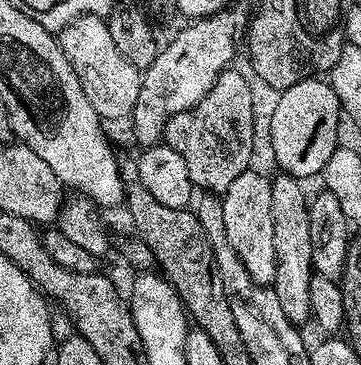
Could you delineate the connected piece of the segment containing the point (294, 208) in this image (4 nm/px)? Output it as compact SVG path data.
M276 173L271 178L273 192L273 252L277 256L277 272L273 288L277 292L277 300L281 300L281 309L285 316L296 324L303 324L311 318L309 302L309 284L313 273L313 244L309 240L309 194L303 191L304 183L292 174Z

